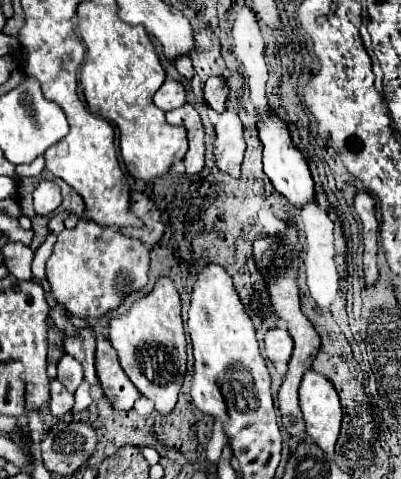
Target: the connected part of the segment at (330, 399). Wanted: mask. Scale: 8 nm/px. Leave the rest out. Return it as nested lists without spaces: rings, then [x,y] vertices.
[[[308,371],[300,385],[300,409],[308,437],[332,455],[342,423],[342,407],[334,385],[320,373]]]

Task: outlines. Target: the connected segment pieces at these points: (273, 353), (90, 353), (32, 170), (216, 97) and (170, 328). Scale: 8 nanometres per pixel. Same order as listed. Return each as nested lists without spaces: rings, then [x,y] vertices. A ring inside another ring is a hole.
[[[270,329],[266,333],[266,339],[264,339],[264,349],[266,349],[266,357],[274,363],[274,365],[284,365],[290,361],[290,355],[292,355],[292,337],[286,329]]]
[[[90,327],[78,329],[74,335],[64,337],[64,349],[68,355],[76,357],[84,365],[84,379],[90,385],[98,383],[98,375],[94,369],[94,351],[96,351],[96,331]]]
[[[38,157],[30,165],[18,165],[16,169],[18,169],[20,177],[38,177],[44,169],[44,161],[42,161],[42,157]]]
[[[210,77],[204,85],[204,99],[210,109],[216,113],[222,113],[226,109],[226,97],[228,97],[228,85],[222,77]]]
[[[158,277],[154,289],[134,301],[130,309],[110,319],[110,343],[118,353],[120,365],[136,389],[154,401],[156,411],[170,413],[186,377],[186,335],[182,327],[182,303],[174,281]]]

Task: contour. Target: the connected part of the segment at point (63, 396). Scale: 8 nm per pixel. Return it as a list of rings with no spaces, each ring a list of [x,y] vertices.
[[[52,379],[50,381],[50,405],[48,405],[50,413],[54,417],[66,415],[72,409],[72,405],[74,405],[74,395],[66,391],[66,387],[60,381]]]

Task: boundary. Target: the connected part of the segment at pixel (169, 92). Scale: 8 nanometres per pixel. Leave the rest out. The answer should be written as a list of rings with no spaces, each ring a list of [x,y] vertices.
[[[166,81],[154,95],[154,103],[156,107],[160,107],[162,111],[170,111],[176,109],[180,105],[186,103],[186,91],[184,85],[180,81]]]

